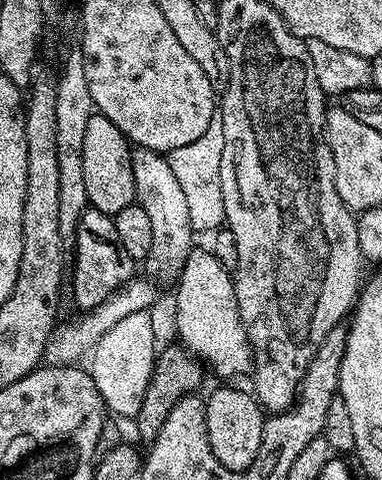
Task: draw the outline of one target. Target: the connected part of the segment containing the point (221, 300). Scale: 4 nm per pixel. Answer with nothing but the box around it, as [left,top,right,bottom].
[175,249,252,381]

